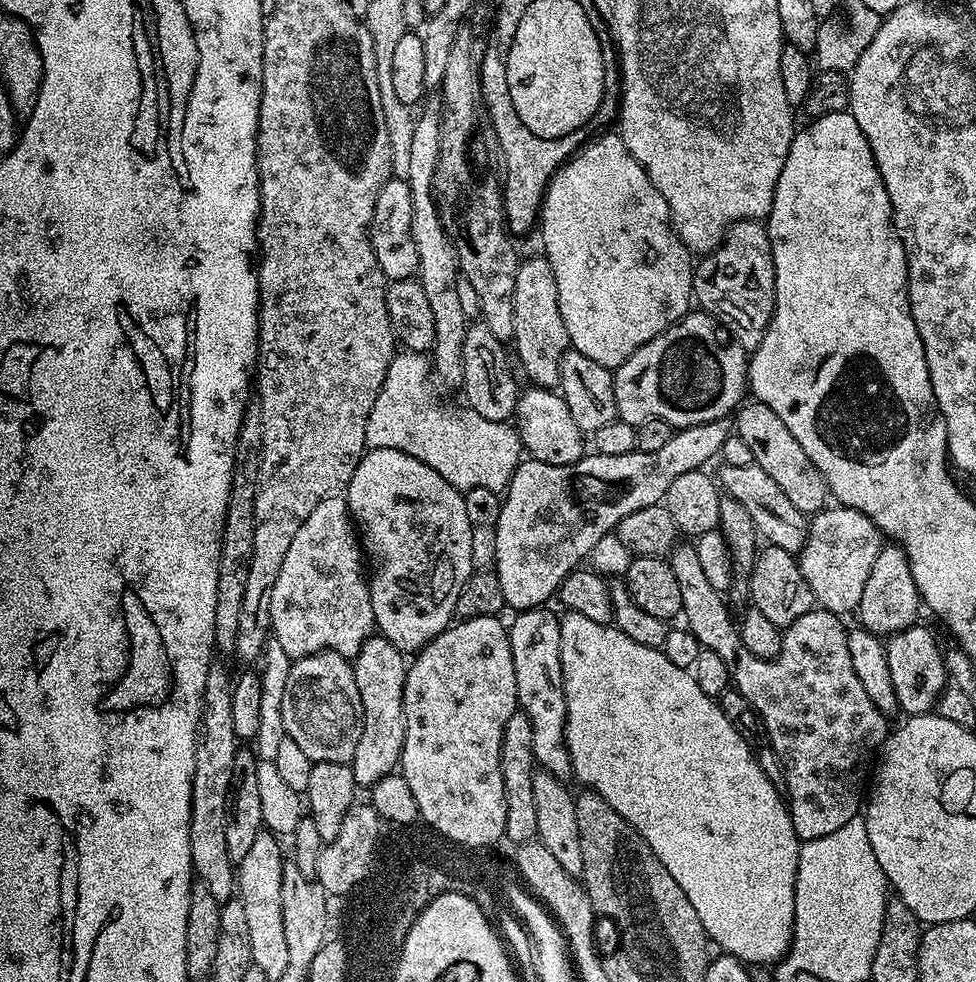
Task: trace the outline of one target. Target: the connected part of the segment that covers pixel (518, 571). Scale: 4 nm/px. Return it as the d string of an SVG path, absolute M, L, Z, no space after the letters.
M666 446L653 452L585 454L578 462L566 466L550 466L531 458L521 459L503 493L495 526L498 550L494 571L502 585L505 605L516 612L547 605L548 599L559 593L560 583L581 567L583 560L580 559L591 557L594 542L609 535L616 524L626 518L626 514L661 503L674 478L676 458L666 450Z

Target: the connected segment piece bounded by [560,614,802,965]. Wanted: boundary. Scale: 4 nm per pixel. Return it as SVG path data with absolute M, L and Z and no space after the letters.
M575 614L560 616L560 633L562 634L562 674L564 675L564 690L566 694L566 746L570 750L572 776L584 783L585 789L598 793L658 854L662 866L670 870L674 882L682 886L686 898L690 898L694 910L698 910L698 918L702 918L702 926L706 930L709 941L720 947L721 953L735 956L736 959L749 964L771 965L788 953L792 946L792 931L794 930L794 898L796 897L796 871L798 870L798 854L802 843L796 835L792 819L788 813L788 805L781 789L775 788L766 778L762 766L756 761L753 749L748 749L749 741L726 718L719 703L713 697L702 694L698 682L694 682L691 671L674 666L670 658L659 648L638 646L634 638L626 638L622 630L612 624L590 622L590 618L582 618Z

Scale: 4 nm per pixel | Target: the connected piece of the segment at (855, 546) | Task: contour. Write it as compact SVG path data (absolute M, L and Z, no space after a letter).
M832 506L821 511L818 519L821 520L820 536L828 540L828 572L824 568L817 570L812 584L813 601L827 612L855 613L862 602L862 590L866 586L866 578L870 578L874 558L878 558L880 553L882 533L870 518L866 518L866 514L853 508Z

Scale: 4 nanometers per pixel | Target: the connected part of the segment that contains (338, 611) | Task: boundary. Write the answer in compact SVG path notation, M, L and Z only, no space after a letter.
M343 495L324 496L322 502L318 502L318 506L314 506L313 512L306 517L306 522L298 526L298 534L294 534L286 549L282 574L278 574L274 590L270 590L270 618L271 635L292 661L319 652L337 652L339 656L355 658L362 648L362 642L373 635L376 619L372 609L372 589L366 579L358 528Z

